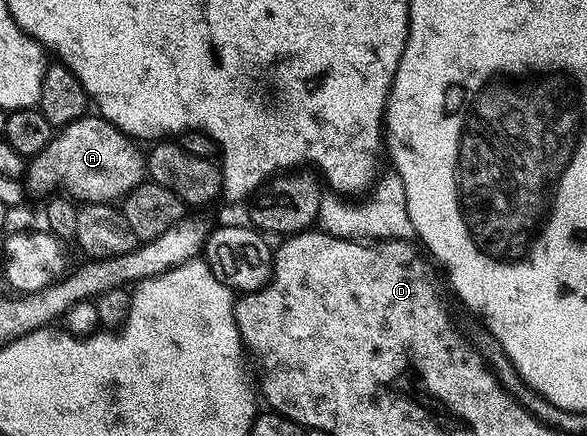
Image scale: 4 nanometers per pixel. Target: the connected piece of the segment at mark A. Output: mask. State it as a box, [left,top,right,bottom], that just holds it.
[26,115,148,204]

